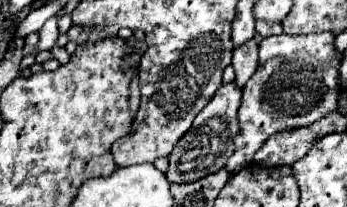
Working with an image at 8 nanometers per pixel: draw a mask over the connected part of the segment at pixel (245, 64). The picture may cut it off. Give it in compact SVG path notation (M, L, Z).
M252 38L250 42L244 42L242 46L238 46L234 50L234 58L232 58L232 66L236 68L236 84L242 88L246 84L246 80L254 74L254 70L258 68L258 38Z

